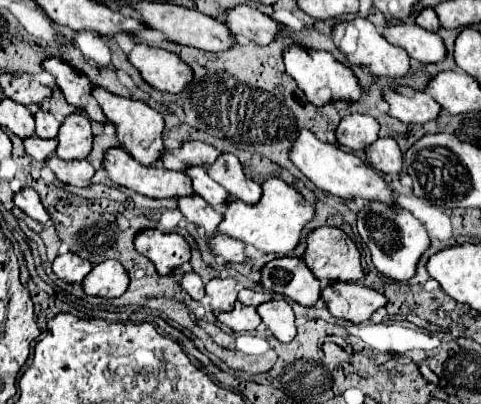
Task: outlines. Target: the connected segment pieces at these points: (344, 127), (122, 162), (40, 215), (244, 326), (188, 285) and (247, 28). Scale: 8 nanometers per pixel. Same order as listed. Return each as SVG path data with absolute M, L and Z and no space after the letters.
M349 114L345 116L337 130L337 142L345 148L351 150L365 150L367 146L373 144L373 140L377 140L379 132L379 124L373 116L365 116L365 114Z
M115 146L103 154L103 170L111 182L149 198L177 198L193 194L191 182L183 172L161 166L143 166L123 148Z
M23 188L19 190L15 196L13 196L13 202L17 208L21 208L27 216L31 216L33 220L45 224L49 220L49 214L45 212L41 200L39 200L39 194L33 190L33 188Z
M235 302L235 308L231 312L217 314L217 320L231 328L233 332L251 332L261 324L261 318L253 306L245 306L241 302Z
M187 272L187 274L183 274L181 286L187 290L187 294L189 294L193 300L201 300L201 298L205 296L203 280L201 280L199 274L195 274L195 272Z
M249 4L235 6L225 14L225 18L233 34L241 34L255 44L269 44L281 32L281 24L277 20L273 20L257 8L251 8Z

